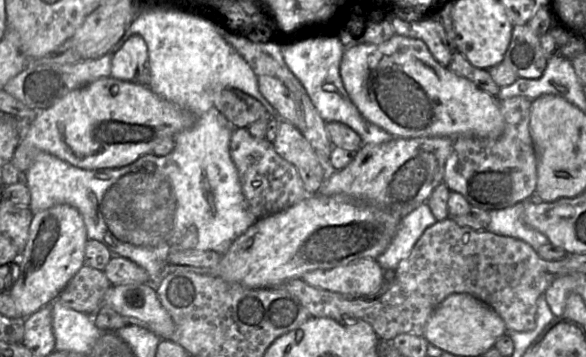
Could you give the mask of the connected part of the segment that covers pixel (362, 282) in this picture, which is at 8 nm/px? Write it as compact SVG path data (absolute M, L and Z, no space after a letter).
M362 258L331 269L316 269L300 279L324 290L353 296L374 295L384 283L384 269L373 258Z

